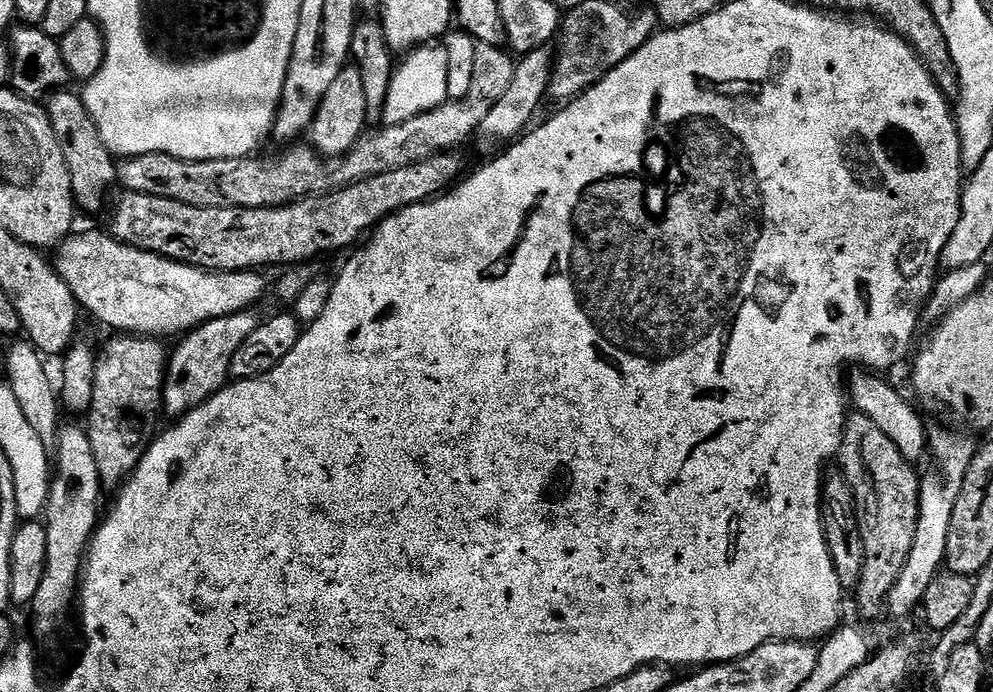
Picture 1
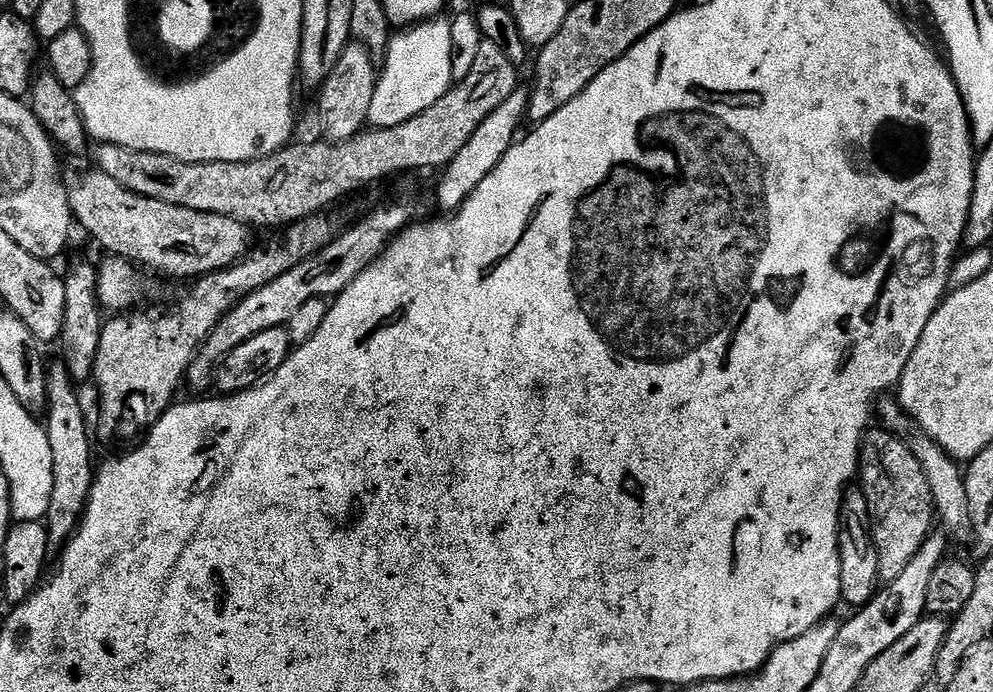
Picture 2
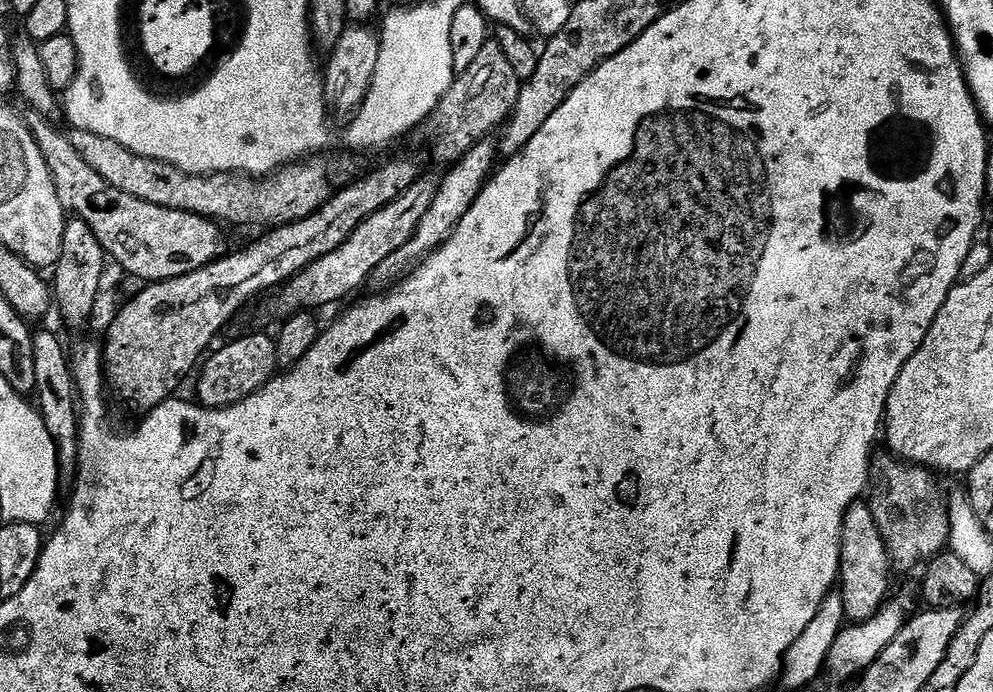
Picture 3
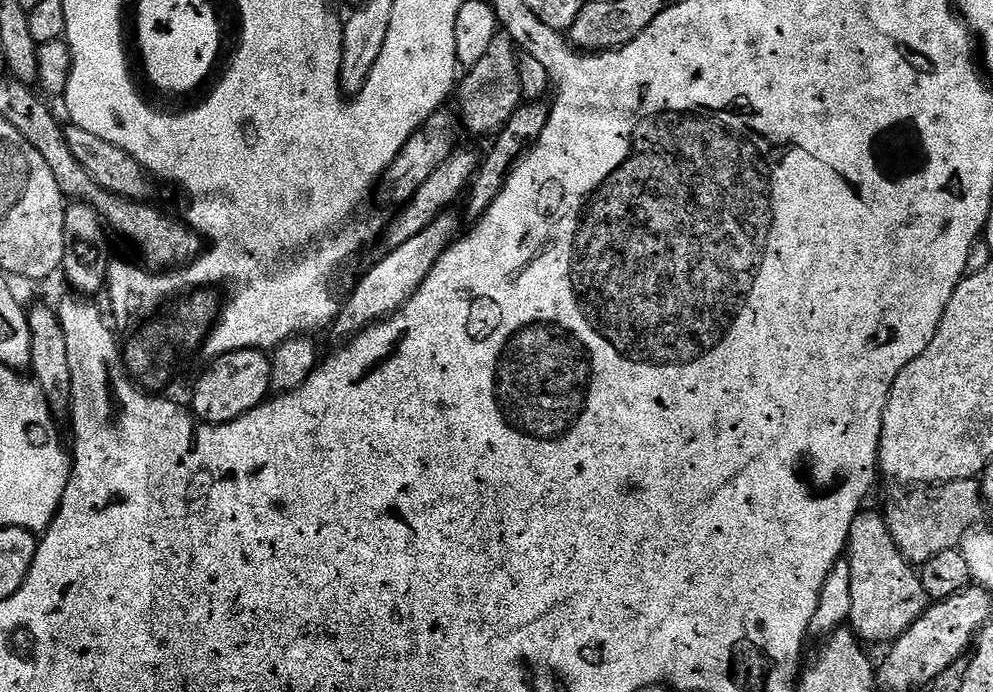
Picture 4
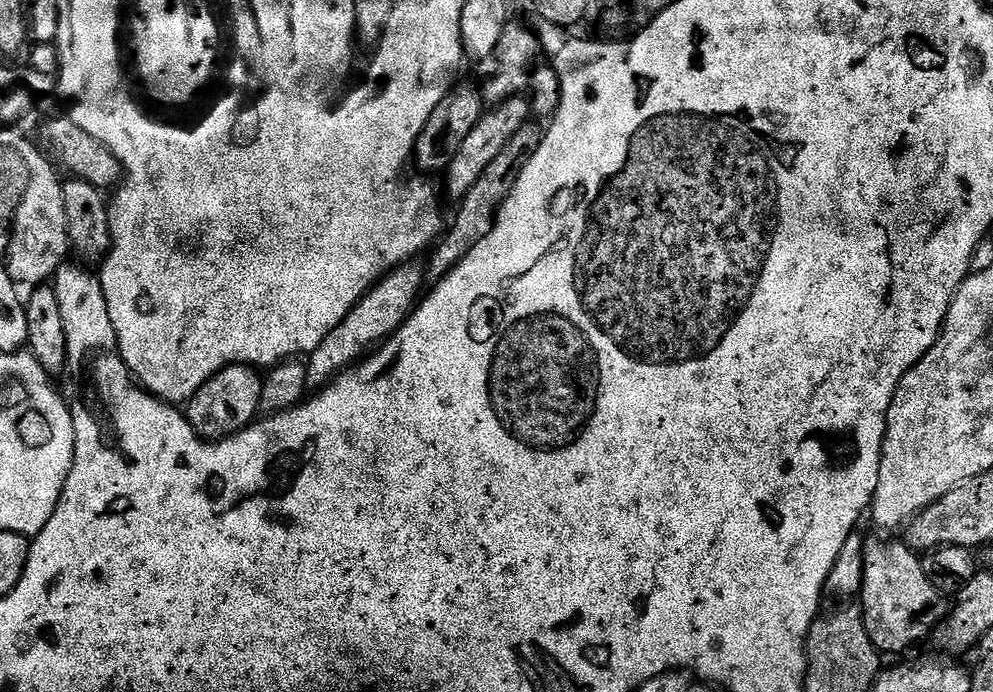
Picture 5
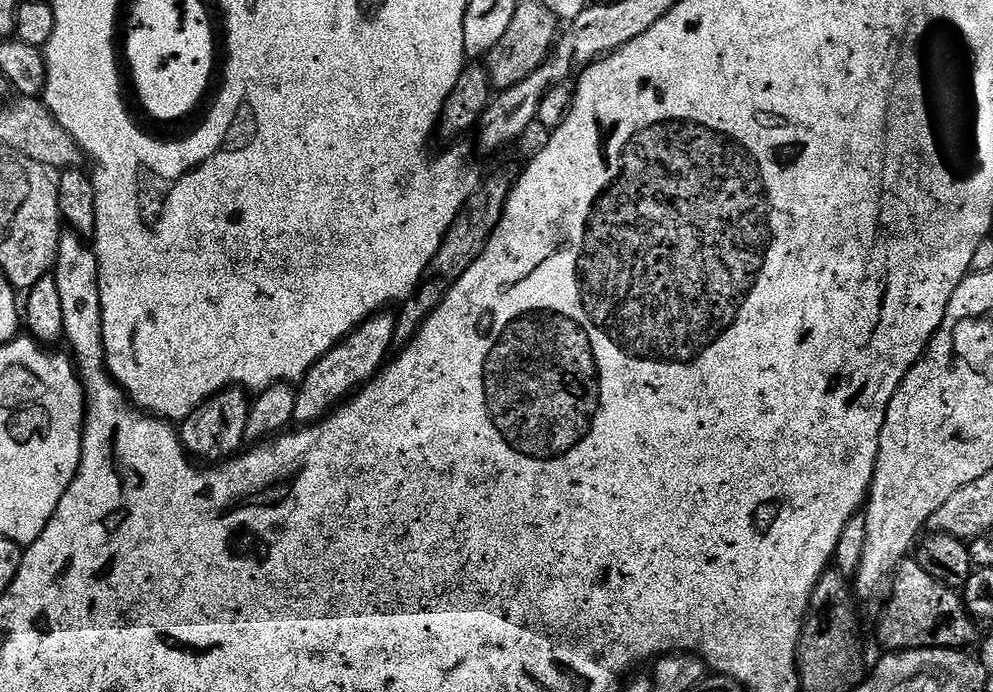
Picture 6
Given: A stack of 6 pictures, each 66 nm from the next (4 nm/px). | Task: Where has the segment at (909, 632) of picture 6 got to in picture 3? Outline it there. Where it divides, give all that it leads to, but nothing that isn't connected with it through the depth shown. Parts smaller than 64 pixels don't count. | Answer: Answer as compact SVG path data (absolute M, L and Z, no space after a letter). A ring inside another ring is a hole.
M867 503L852 504L844 515L840 543L838 591L843 598L845 617L852 622L870 619L889 599L888 587L892 584L892 576L892 562L888 559L878 522L874 522L874 514L868 509Z

